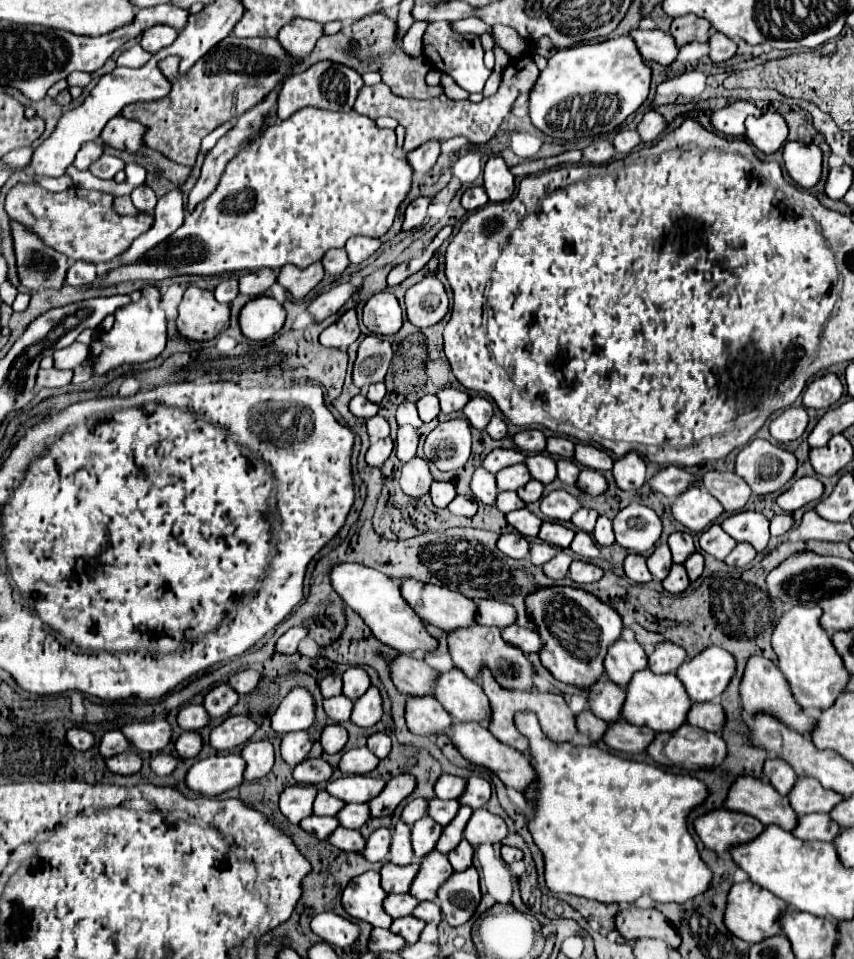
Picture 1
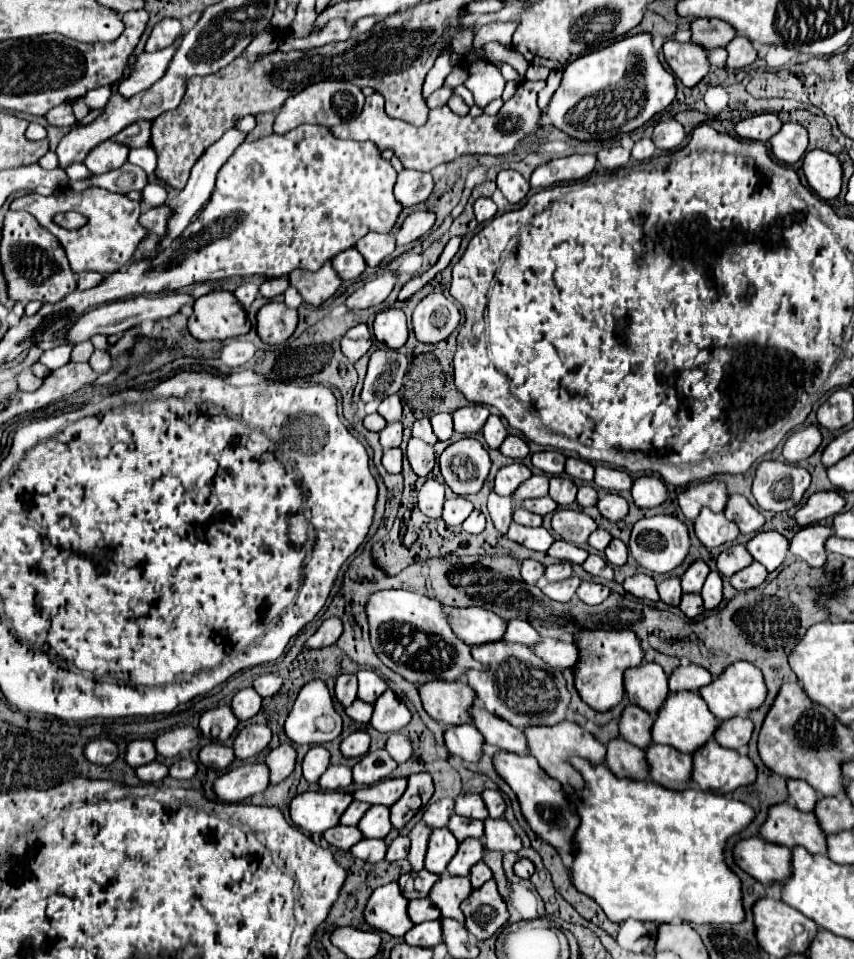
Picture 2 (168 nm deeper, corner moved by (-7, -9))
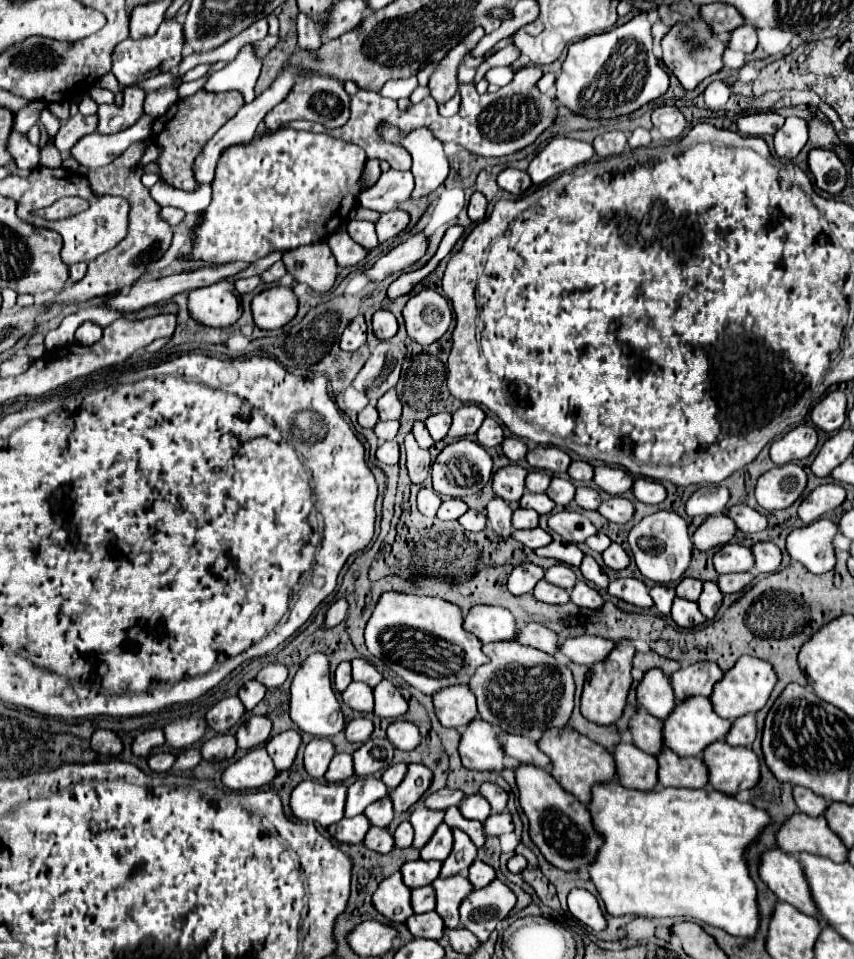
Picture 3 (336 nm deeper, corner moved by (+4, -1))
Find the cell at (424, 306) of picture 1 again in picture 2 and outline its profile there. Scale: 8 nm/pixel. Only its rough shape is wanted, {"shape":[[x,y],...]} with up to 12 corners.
{"shape":[[428,294],[412,316],[420,342],[448,338],[460,312],[444,294]]}

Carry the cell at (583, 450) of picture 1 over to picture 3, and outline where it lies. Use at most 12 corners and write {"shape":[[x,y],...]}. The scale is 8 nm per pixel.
{"shape":[[595,468],[595,484],[611,496],[629,492],[635,478],[623,468]]}

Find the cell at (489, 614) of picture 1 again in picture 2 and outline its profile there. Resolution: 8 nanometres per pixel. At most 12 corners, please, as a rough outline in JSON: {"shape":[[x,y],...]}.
{"shape":[[506,620],[504,642],[534,646],[540,636],[524,620]]}

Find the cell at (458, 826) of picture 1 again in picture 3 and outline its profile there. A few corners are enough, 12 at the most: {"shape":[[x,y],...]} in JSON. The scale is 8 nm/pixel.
{"shape":[[453,828],[455,846],[441,868],[443,878],[465,872],[477,848],[465,832]]}

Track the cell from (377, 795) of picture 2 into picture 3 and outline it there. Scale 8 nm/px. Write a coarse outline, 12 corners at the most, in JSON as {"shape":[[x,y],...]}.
{"shape":[[393,764],[383,772],[383,782],[393,790],[403,782],[407,764]]}

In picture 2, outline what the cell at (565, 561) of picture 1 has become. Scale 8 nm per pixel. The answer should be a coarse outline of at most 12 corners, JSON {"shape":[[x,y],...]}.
{"shape":[[580,578],[548,582],[542,592],[556,602],[568,602],[574,596]]}

